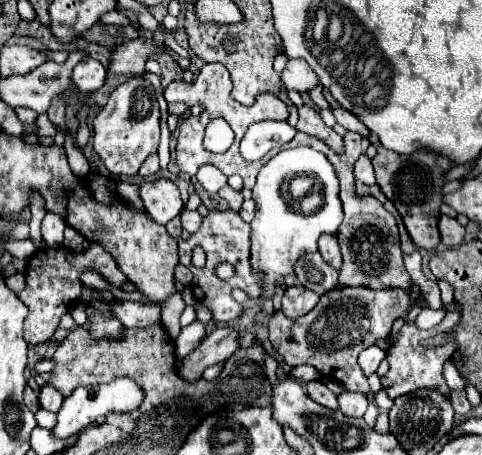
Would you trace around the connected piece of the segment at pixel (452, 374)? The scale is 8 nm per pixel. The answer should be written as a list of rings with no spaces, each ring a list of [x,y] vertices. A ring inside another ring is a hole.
[[[451,359],[445,361],[443,377],[445,377],[449,389],[463,389],[463,385],[465,385],[463,379],[461,379],[461,375],[459,375],[459,371],[457,371],[457,367],[455,367],[455,363],[451,363]]]

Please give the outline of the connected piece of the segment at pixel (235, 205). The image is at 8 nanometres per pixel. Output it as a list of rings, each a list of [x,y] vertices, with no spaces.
[[[225,185],[221,191],[219,191],[219,195],[229,203],[229,209],[231,211],[239,211],[241,209],[241,205],[243,205],[243,193],[241,191],[235,191],[235,189],[231,189],[229,185]]]

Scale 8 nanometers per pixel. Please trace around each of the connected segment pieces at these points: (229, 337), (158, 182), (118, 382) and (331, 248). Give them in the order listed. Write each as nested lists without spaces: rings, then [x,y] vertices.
[[[229,327],[215,329],[209,333],[201,345],[189,353],[179,365],[179,377],[187,383],[195,383],[201,379],[203,371],[215,363],[225,363],[237,351],[237,331]]]
[[[155,179],[149,183],[143,183],[139,187],[141,199],[145,203],[147,213],[157,221],[159,225],[165,225],[175,215],[181,213],[183,201],[179,197],[179,189],[169,179]]]
[[[117,377],[107,385],[95,385],[95,387],[77,387],[73,391],[73,395],[65,397],[61,411],[57,413],[57,427],[53,429],[53,433],[57,437],[71,437],[79,431],[83,431],[85,427],[93,425],[97,417],[101,415],[109,415],[109,413],[131,413],[135,411],[141,401],[145,399],[145,391],[143,387],[129,377]]]
[[[323,235],[319,239],[319,253],[333,269],[341,269],[341,253],[335,235]]]

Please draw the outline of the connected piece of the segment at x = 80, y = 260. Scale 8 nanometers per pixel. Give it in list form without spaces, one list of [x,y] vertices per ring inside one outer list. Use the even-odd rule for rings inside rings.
[[[89,243],[87,251],[75,253],[65,247],[59,249],[47,249],[37,251],[27,265],[27,285],[19,293],[19,299],[29,307],[29,315],[25,319],[25,341],[27,343],[43,343],[53,337],[53,333],[59,327],[61,317],[69,311],[69,305],[77,299],[81,299],[85,285],[81,283],[79,275],[87,271],[97,271],[105,281],[109,281],[115,289],[123,291],[123,285],[127,283],[125,275],[117,267],[113,255],[101,247],[101,243]]]

